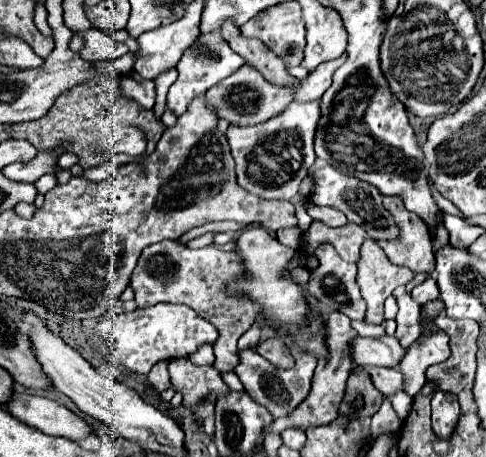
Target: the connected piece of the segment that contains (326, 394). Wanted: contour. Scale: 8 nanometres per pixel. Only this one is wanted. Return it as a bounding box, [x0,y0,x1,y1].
[270,311,358,431]

